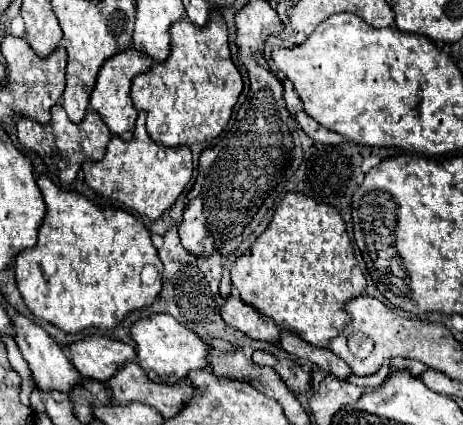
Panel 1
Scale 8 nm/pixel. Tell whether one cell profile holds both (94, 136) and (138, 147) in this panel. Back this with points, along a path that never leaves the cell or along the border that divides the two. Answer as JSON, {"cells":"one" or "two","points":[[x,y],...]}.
{"cells":"two","points":[[81,174],[82,165],[87,160],[99,161],[103,159],[103,156],[105,156],[108,143],[111,141],[111,138],[114,135]]}

